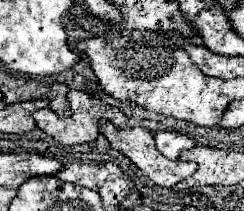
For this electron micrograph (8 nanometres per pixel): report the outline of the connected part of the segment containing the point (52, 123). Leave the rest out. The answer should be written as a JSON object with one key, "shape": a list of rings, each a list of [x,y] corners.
{"shape":[[[70,90],[68,92],[68,102],[72,106],[72,116],[68,118],[62,118],[58,116],[56,112],[52,112],[50,108],[44,108],[44,110],[36,110],[34,112],[34,120],[36,120],[36,126],[40,130],[44,130],[48,136],[52,136],[56,142],[60,144],[84,144],[84,142],[94,142],[96,140],[96,134],[98,134],[98,120],[100,118],[108,118],[116,128],[124,128],[126,126],[126,116],[120,108],[116,106],[110,106],[110,104],[104,104],[92,96],[88,96],[86,92],[82,90]]]}

